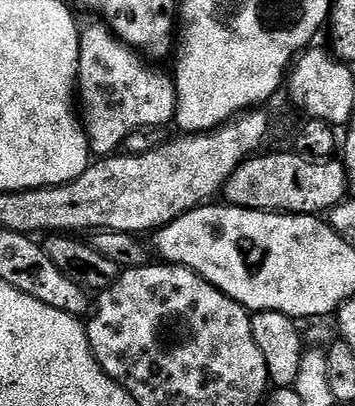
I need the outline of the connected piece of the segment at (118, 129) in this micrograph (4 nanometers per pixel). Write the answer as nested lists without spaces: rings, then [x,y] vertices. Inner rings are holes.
[[[97,23],[91,29],[83,28],[78,47],[78,83],[76,97],[80,102],[80,120],[86,130],[91,154],[101,159],[117,154],[118,149],[133,133],[141,129],[158,129],[161,125],[174,121],[174,112],[178,106],[178,96],[174,78],[162,69],[153,69],[151,62],[143,58],[136,49],[118,40],[105,24]]]

